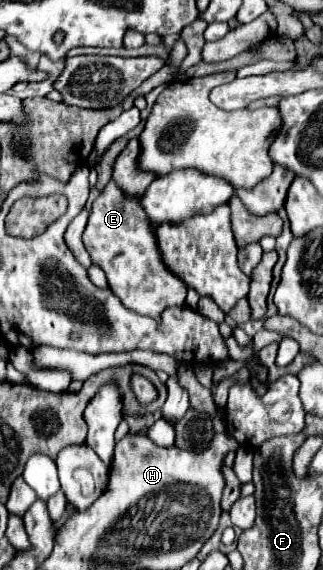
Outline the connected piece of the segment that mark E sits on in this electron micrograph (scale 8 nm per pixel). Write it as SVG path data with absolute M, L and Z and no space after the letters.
M112 180L94 200L88 226L84 230L84 246L92 258L92 264L106 272L110 290L120 302L138 314L160 318L164 308L182 306L188 286L176 278L160 262L160 250L156 250L156 226L148 226L148 214L140 206L140 200L128 198Z

